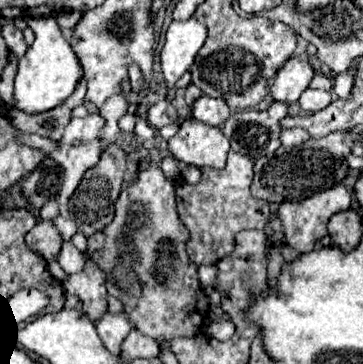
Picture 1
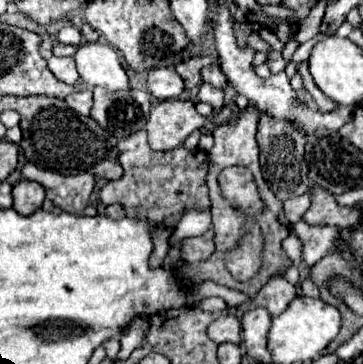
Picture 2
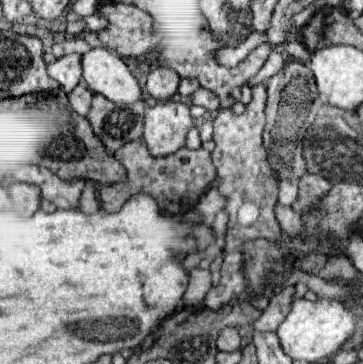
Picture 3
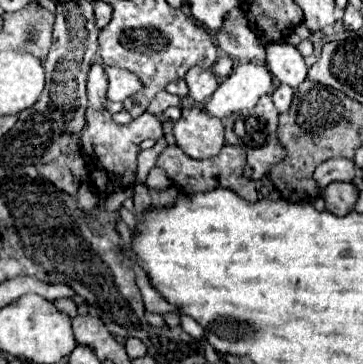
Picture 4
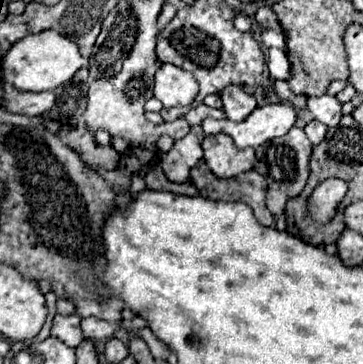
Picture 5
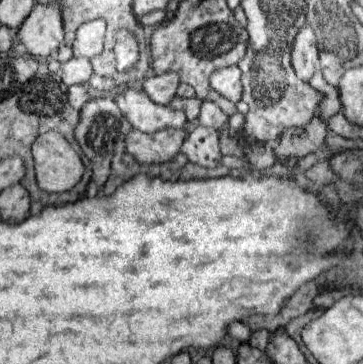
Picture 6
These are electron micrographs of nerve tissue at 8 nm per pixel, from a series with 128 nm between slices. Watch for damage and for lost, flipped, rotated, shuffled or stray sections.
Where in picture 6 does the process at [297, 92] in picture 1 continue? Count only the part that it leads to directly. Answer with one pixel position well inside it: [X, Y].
[141, 112]

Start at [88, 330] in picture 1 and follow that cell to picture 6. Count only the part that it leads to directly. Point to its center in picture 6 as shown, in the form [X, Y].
[360, 325]

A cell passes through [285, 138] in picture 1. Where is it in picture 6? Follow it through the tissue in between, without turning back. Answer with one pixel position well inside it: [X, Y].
[79, 95]

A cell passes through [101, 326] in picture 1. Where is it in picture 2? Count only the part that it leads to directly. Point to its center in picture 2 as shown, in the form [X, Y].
[256, 322]

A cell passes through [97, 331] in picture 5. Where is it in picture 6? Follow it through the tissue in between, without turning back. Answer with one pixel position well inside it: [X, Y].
[259, 339]

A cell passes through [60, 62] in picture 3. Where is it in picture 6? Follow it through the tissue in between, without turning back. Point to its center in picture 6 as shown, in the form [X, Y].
[75, 71]

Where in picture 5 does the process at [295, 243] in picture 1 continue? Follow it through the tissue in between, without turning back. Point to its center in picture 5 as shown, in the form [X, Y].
[362, 216]

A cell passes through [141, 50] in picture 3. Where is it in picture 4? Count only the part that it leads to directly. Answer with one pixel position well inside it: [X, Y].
[236, 40]

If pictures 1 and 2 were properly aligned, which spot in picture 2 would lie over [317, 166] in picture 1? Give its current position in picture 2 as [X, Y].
[59, 136]

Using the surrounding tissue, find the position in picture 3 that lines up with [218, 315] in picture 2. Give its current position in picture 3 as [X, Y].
[219, 315]

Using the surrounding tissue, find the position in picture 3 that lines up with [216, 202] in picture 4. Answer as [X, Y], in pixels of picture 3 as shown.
[146, 202]

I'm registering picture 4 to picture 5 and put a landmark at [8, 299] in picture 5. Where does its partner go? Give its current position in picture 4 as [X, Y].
[22, 328]

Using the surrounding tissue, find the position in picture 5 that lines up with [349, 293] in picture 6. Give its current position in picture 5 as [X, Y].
[8, 262]

